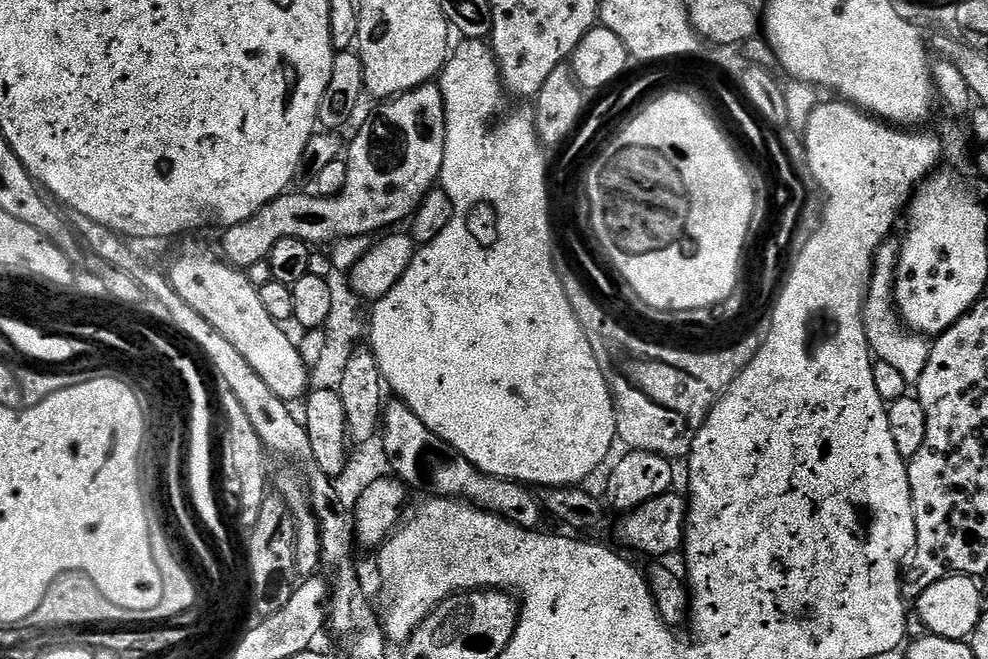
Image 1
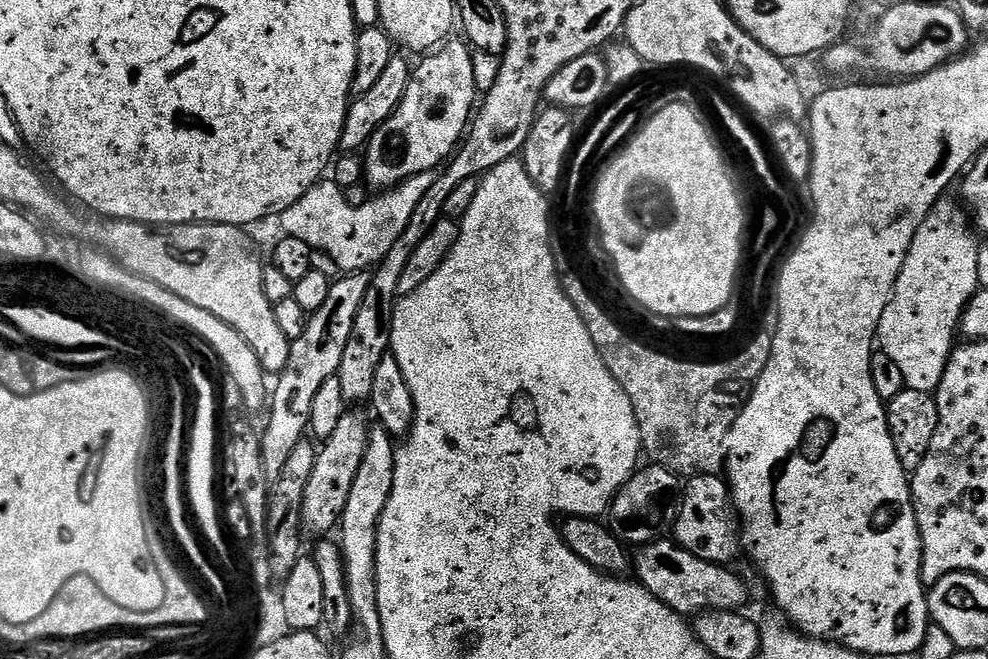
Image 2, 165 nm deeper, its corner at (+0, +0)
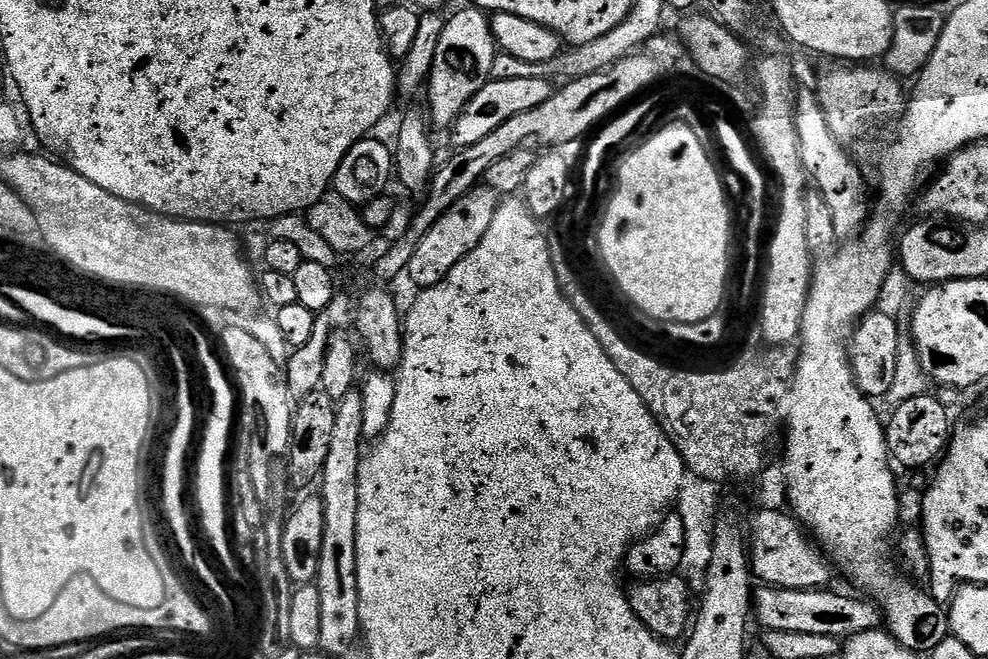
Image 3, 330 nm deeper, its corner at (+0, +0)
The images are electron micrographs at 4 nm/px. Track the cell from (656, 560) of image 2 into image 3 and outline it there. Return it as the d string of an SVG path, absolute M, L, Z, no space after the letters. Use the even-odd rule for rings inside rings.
M760 586L754 592L754 620L768 632L793 632L794 634L826 634L837 638L847 638L881 627L882 613L869 599L843 596L828 588L810 590L790 590Z

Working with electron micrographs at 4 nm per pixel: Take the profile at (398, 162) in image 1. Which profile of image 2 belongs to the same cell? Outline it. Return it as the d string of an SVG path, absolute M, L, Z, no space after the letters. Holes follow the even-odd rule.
M449 39L443 46L425 55L421 59L425 60L420 65L412 68L412 77L408 79L406 94L398 110L394 110L394 114L390 114L390 118L386 118L386 122L382 122L382 126L378 126L376 133L368 140L362 152L363 171L366 173L367 183L373 189L393 189L411 176L441 167L457 151L474 115L474 105L478 100L471 61L473 49L463 39L460 40Z

